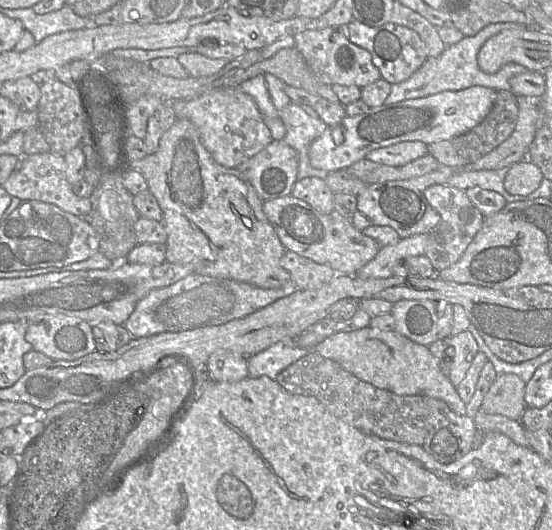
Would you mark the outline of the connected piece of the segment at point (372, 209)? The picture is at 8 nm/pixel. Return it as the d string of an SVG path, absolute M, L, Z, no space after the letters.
M440 166L437 170L406 180L369 184L356 196L357 207L352 217L354 227L362 231L369 226L390 226L400 238L429 234L440 222L440 215L425 198L425 190L432 185L447 184L456 169Z

